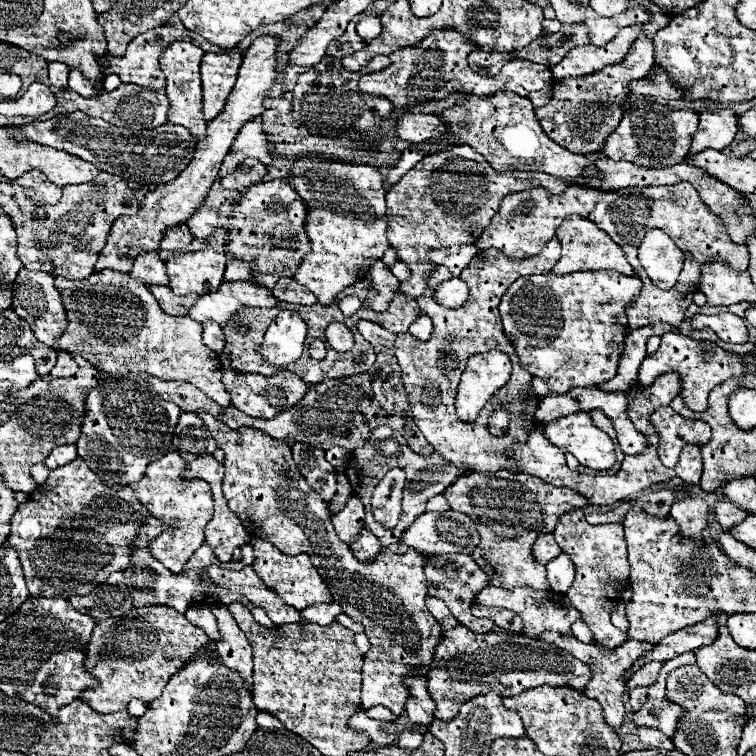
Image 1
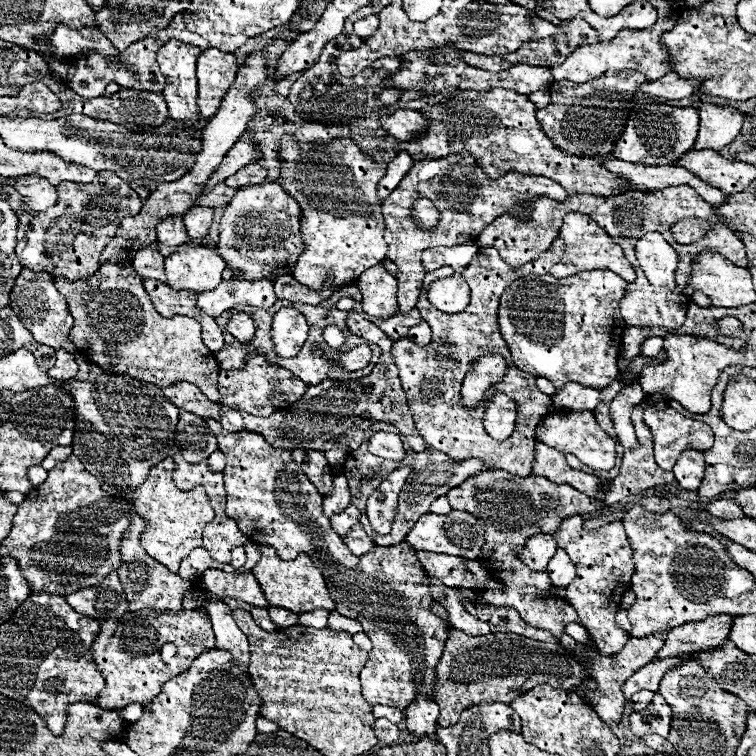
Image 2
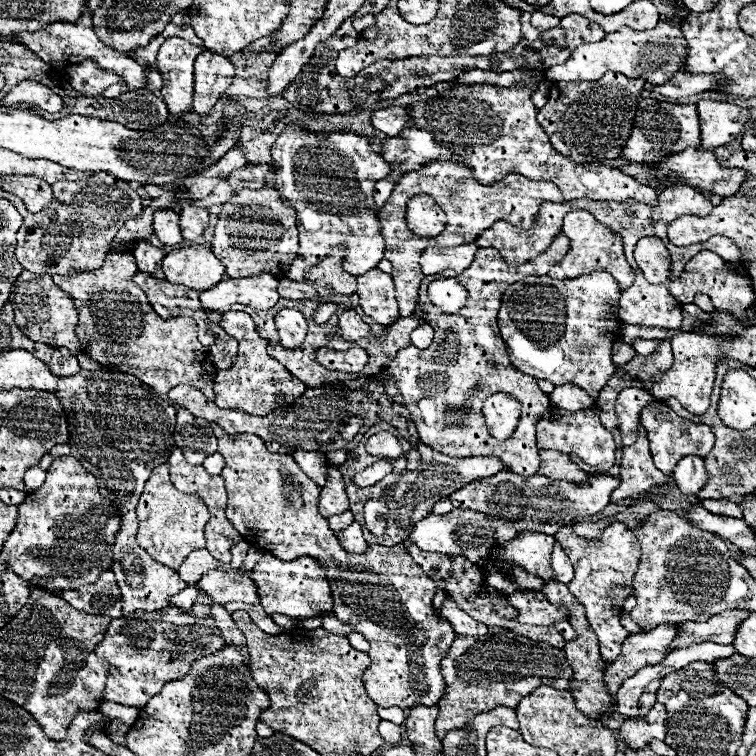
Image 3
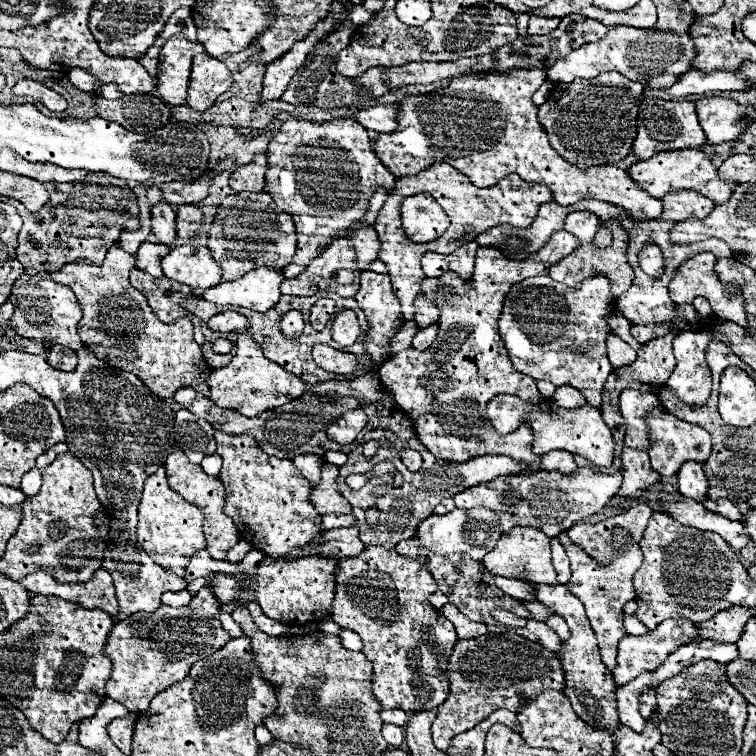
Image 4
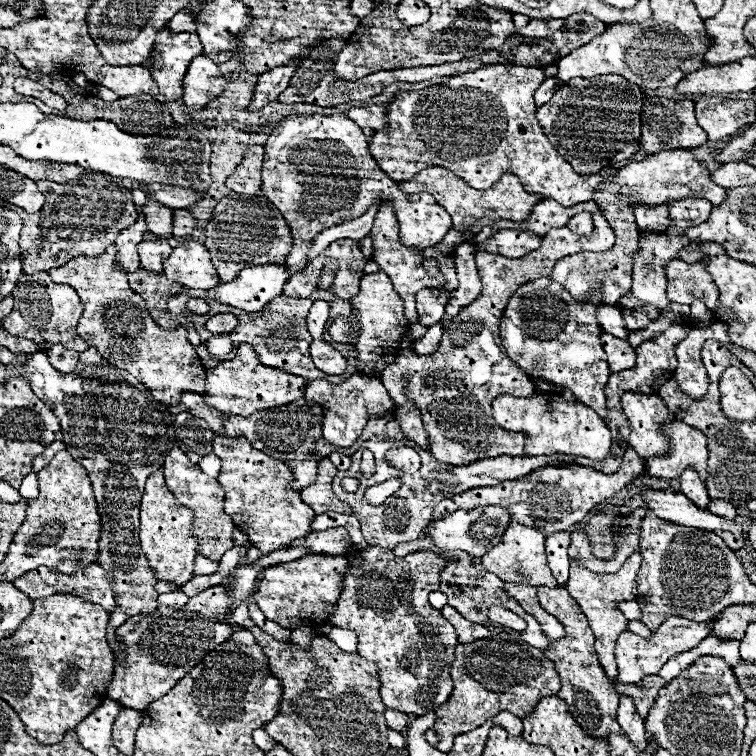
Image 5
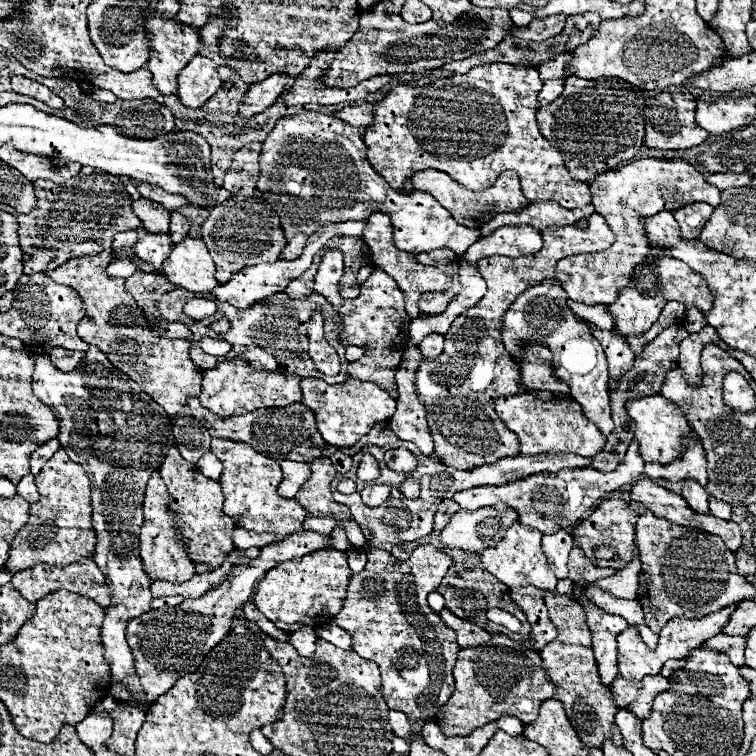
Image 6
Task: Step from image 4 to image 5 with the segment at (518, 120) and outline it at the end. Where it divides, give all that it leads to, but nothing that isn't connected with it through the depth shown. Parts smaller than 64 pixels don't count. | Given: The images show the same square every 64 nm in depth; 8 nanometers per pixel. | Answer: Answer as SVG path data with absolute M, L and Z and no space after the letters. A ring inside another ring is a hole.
M490 64L466 74L450 76L446 82L424 90L398 90L394 94L394 100L386 104L384 110L388 116L386 128L374 132L368 140L370 154L378 162L380 170L386 172L390 180L394 180L396 184L412 180L414 174L418 174L428 166L442 166L452 170L470 188L486 190L492 184L496 184L502 174L514 172L520 178L526 192L540 194L544 200L556 200L566 208L588 202L592 200L594 188L598 188L598 184L606 176L604 172L592 176L574 174L572 166L546 140L536 120L536 104L534 104L534 92L542 82L544 72L540 68ZM636 206L636 224L640 230L646 232L668 232L668 228L674 224L670 220L668 214L668 206L658 206L658 208L644 208L644 206Z

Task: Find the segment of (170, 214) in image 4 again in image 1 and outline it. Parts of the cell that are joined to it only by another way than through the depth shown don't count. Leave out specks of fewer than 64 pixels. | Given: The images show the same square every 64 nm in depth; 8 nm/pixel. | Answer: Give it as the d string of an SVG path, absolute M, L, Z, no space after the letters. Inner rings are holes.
M178 224L174 228L168 228L162 236L162 242L160 242L160 248L162 250L168 250L168 252L178 252L182 250L186 244L190 244L194 238L190 234L190 230L186 228L186 224Z

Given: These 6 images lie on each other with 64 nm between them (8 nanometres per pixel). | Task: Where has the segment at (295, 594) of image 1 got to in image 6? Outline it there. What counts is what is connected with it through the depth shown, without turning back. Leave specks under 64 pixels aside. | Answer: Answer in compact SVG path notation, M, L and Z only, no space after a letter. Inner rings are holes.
M322 548L302 558L286 560L262 576L254 588L252 602L270 622L276 624L276 628L284 632L296 632L304 626L324 626L342 610L344 604L346 588L352 576L346 558L346 552Z

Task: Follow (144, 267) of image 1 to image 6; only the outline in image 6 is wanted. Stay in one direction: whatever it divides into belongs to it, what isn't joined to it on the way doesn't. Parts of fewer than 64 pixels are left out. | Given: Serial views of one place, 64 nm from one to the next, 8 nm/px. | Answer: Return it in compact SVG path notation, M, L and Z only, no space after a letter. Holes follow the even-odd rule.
M144 234L136 242L138 256L144 262L154 264L154 268L162 268L164 260L170 256L170 250L172 250L172 242L168 234Z

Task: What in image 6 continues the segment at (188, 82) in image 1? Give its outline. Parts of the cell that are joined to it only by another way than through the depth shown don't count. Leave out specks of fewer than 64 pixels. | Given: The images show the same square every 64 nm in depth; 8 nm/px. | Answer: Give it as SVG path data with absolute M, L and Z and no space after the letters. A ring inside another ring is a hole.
M148 12L150 18L146 20L146 34L150 38L150 50L158 54L158 58L148 60L148 70L152 72L152 80L162 94L176 92L176 74L200 52L200 36L190 26L176 24L174 20L164 20L162 16Z

